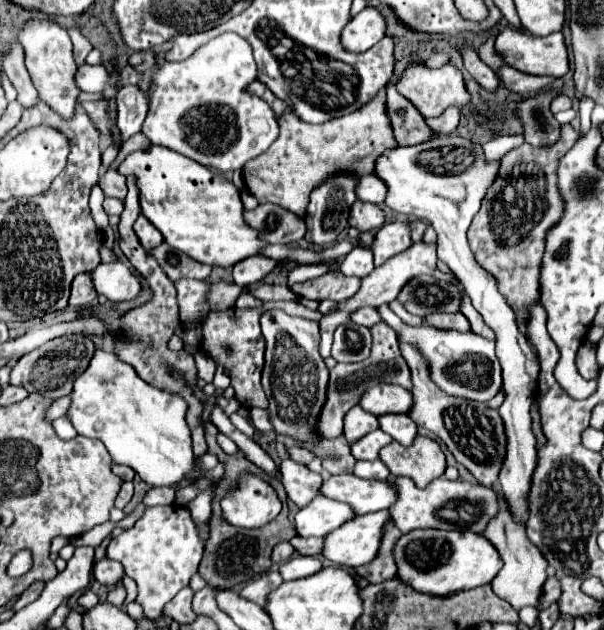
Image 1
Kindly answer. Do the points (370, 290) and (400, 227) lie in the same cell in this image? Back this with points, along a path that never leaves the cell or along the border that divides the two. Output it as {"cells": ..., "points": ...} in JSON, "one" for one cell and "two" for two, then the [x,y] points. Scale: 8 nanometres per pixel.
{"cells":"two","points":[[376,267],[382,266],[389,258],[394,258],[397,254],[403,253],[414,243]]}

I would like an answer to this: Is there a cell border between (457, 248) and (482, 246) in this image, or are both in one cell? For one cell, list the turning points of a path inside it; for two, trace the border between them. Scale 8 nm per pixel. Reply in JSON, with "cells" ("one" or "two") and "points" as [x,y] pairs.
{"cells":"two","points":[[481,207],[470,223],[466,237],[475,260],[488,273],[493,274],[498,283]]}

